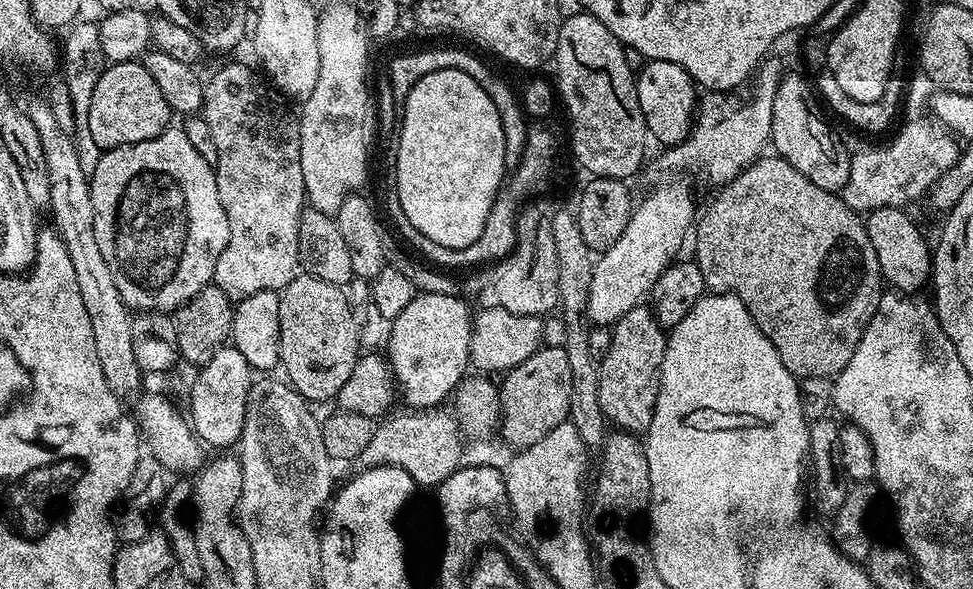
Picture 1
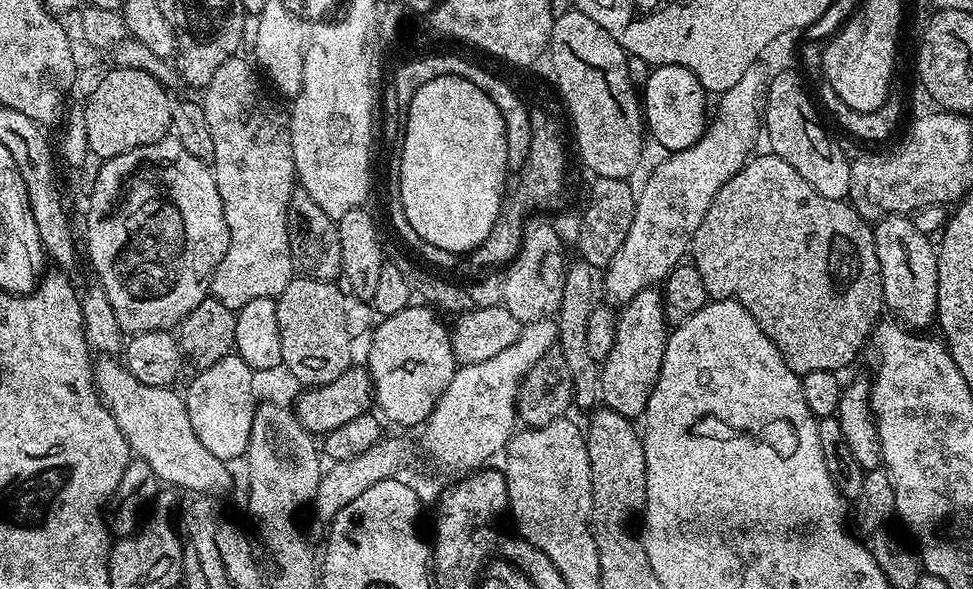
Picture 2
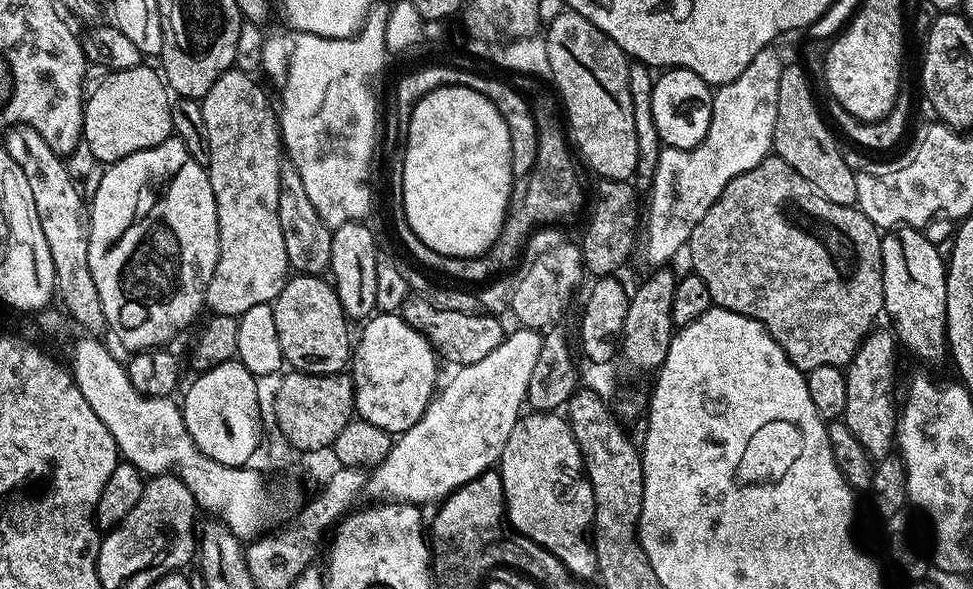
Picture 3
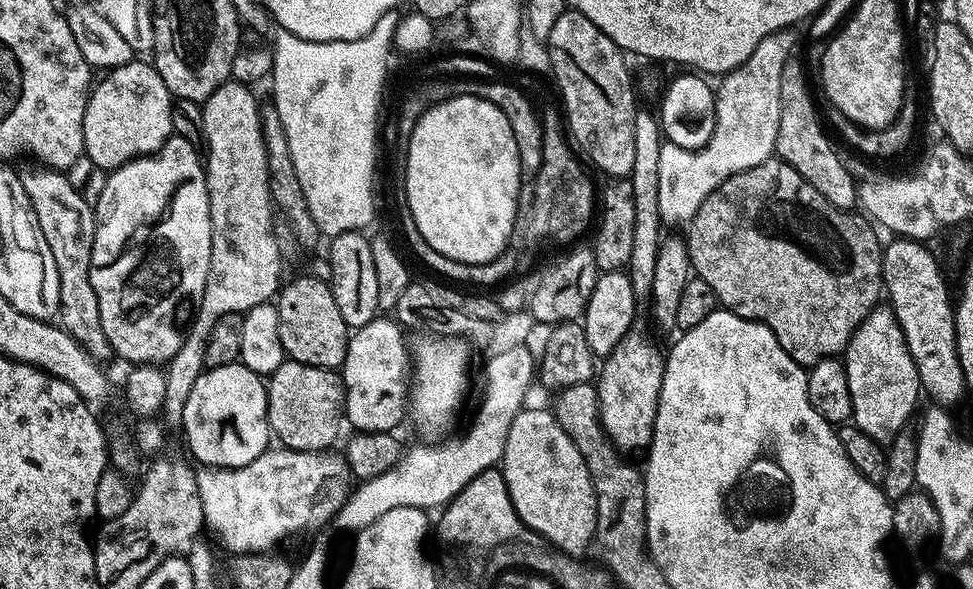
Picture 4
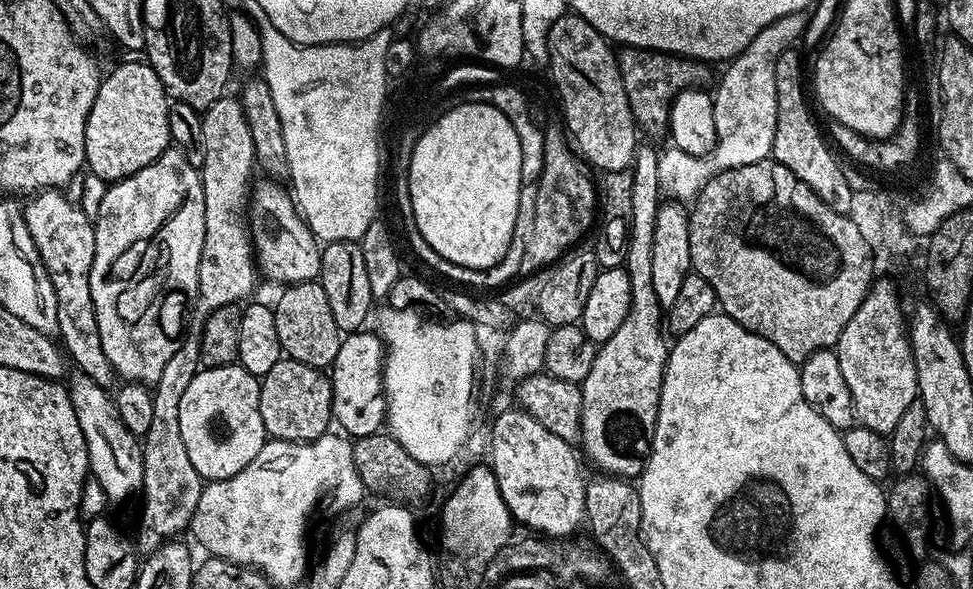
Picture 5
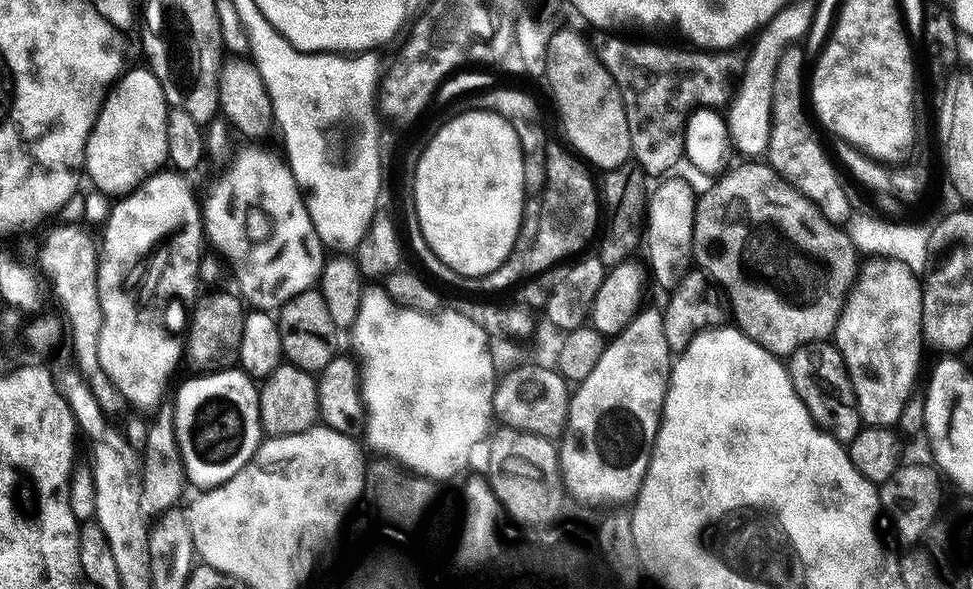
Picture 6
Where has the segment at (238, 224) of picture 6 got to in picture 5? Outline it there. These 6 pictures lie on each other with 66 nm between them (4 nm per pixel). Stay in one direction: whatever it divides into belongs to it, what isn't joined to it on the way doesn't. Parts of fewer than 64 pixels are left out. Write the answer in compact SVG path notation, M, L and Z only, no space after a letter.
M268 178L261 181L251 189L246 213L259 275L263 279L265 276L268 280L277 280L280 286L316 280L320 274L321 241L305 224L291 191L283 183Z

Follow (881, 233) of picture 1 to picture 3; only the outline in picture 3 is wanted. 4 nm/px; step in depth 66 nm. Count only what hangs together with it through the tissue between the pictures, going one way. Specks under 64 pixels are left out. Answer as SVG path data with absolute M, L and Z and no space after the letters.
M897 226L887 229L880 237L882 246L882 290L884 291L885 317L892 319L890 325L897 341L904 344L920 360L928 364L940 364L949 355L948 327L946 326L946 260L940 252L924 237L919 228Z

